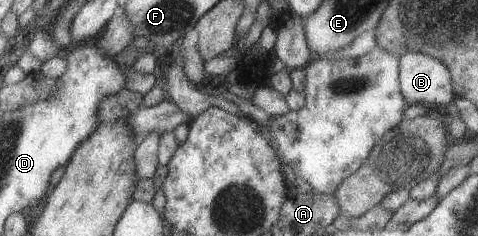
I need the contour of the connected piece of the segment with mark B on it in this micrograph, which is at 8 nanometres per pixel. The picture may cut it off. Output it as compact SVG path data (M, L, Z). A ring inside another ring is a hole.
M408 52L398 57L399 92L407 106L433 107L439 111L452 102L451 77L439 59Z

